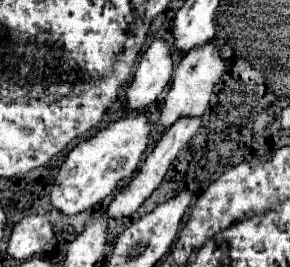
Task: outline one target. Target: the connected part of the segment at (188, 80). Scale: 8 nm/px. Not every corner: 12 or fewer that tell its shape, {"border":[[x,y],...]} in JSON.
{"border":[[216,37],[186,53],[158,121],[202,117],[226,73]]}

